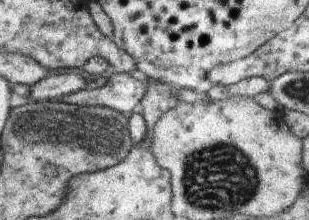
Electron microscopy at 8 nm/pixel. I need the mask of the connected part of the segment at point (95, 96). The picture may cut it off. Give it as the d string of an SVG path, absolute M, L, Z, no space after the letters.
M119 70L107 79L106 84L91 90L79 90L64 96L61 101L78 106L101 106L122 114L131 114L131 109L140 103L148 85Z

